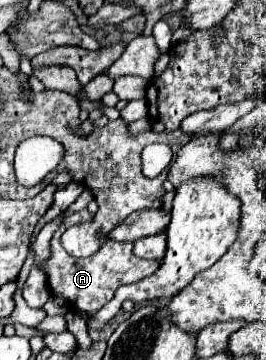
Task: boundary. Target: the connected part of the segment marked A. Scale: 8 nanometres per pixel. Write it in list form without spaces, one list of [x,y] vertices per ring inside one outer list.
[[[81,209],[77,213],[71,213],[67,217],[63,217],[61,225],[57,227],[53,239],[51,239],[51,259],[47,261],[45,265],[45,273],[47,273],[47,279],[49,279],[49,287],[55,295],[63,295],[69,303],[71,309],[77,309],[77,311],[83,311],[87,315],[95,315],[105,303],[109,303],[115,295],[115,291],[121,287],[121,285],[129,285],[129,283],[135,283],[135,281],[141,281],[143,277],[149,277],[151,273],[157,271],[159,263],[157,261],[145,261],[145,259],[139,259],[133,255],[133,243],[125,241],[125,243],[119,243],[119,241],[113,241],[113,239],[107,239],[107,243],[103,243],[101,251],[87,257],[87,259],[77,259],[77,257],[71,257],[67,255],[67,251],[63,249],[61,245],[61,235],[67,227],[71,225],[77,225],[77,223],[85,223],[85,221],[91,221],[93,215],[87,211],[87,209]]]

